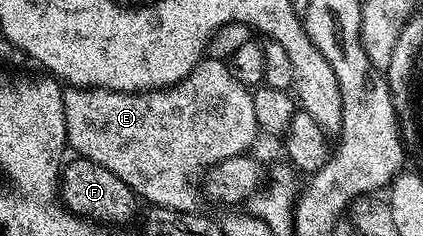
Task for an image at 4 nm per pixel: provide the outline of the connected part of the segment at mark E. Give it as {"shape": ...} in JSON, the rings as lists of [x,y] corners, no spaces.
{"shape":[[[208,56],[202,59],[178,85],[170,85],[167,89],[151,89],[148,93],[120,93],[110,89],[78,89],[69,87],[64,90],[64,95],[65,140],[68,148],[76,156],[91,159],[95,163],[99,163],[99,167],[107,167],[107,171],[119,175],[119,179],[123,179],[123,183],[127,183],[127,187],[131,187],[142,202],[150,201],[148,204],[158,209],[175,209],[184,213],[198,212],[197,200],[202,200],[203,197],[201,186],[203,175],[209,172],[209,168],[212,165],[220,165],[223,159],[231,159],[232,157],[248,154],[252,150],[249,148],[256,143],[257,137],[259,138],[259,130],[255,123],[255,103],[253,102],[250,86],[239,83],[239,79],[235,79],[235,75],[231,75],[226,62],[219,59],[211,59]]]}

